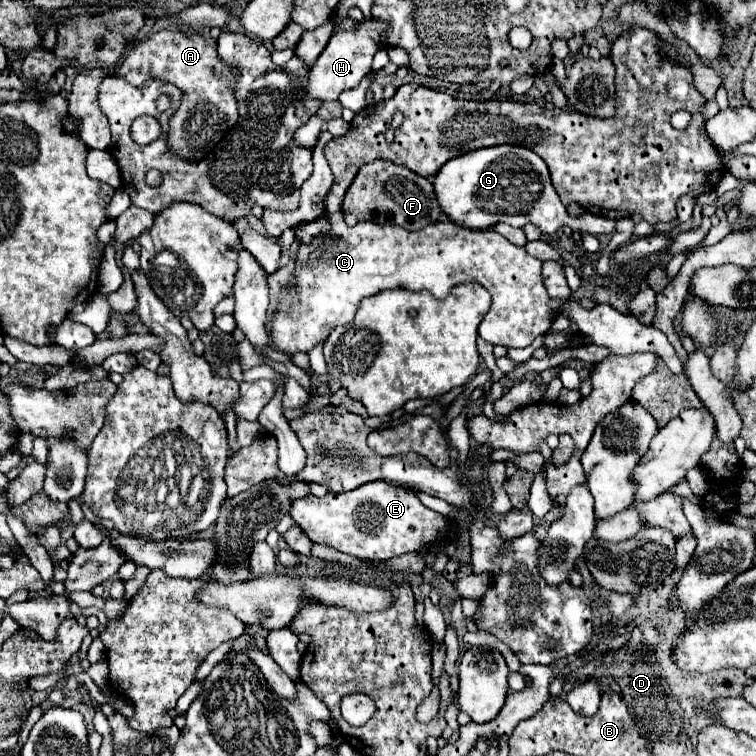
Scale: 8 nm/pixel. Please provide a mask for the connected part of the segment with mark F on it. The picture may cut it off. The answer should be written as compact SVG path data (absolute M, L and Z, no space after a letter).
M386 160L368 162L358 170L354 182L344 196L342 212L348 226L370 220L376 224L398 224L406 230L420 230L442 216L432 192L432 182L408 170L406 166L396 166L394 162Z

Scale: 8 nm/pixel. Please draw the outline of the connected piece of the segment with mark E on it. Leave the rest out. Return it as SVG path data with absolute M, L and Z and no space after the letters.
M384 482L364 484L350 492L328 492L324 498L312 494L292 502L290 516L304 530L304 534L318 544L328 544L340 552L352 554L362 560L386 562L406 552L416 552L420 546L438 540L440 546L454 542L458 552L454 558L462 564L470 560L470 536L458 524L450 526L450 520L426 506L408 488L386 486Z

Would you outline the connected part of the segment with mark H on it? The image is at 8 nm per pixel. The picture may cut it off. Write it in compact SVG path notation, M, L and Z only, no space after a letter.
M364 20L360 24L360 28L354 30L354 32L336 32L336 34L332 34L328 46L318 56L316 64L312 64L312 68L308 70L306 96L326 104L326 102L338 100L338 96L344 90L356 88L360 84L360 80L370 72L374 54L382 48L380 34L384 32L384 28L386 28L386 24L380 22L380 20Z

